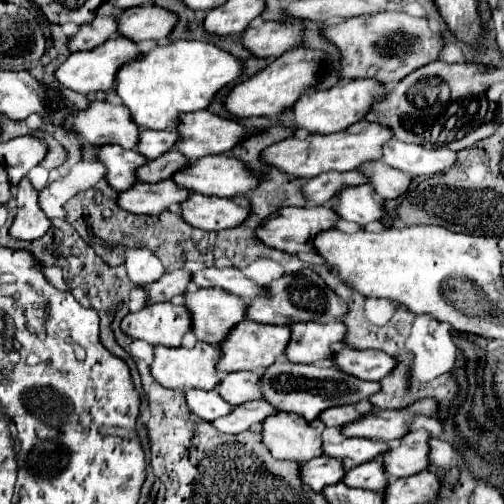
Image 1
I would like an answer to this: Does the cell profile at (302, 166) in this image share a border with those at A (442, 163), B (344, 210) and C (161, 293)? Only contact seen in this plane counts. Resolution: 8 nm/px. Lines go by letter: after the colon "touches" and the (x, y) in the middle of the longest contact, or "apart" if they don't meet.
A: touches (383, 145)
B: apart
C: apart

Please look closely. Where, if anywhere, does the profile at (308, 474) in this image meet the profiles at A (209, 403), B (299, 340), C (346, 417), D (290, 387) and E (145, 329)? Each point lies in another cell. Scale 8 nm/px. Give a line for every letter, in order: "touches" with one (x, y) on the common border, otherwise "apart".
A: apart
B: apart
C: apart
D: apart
E: apart

